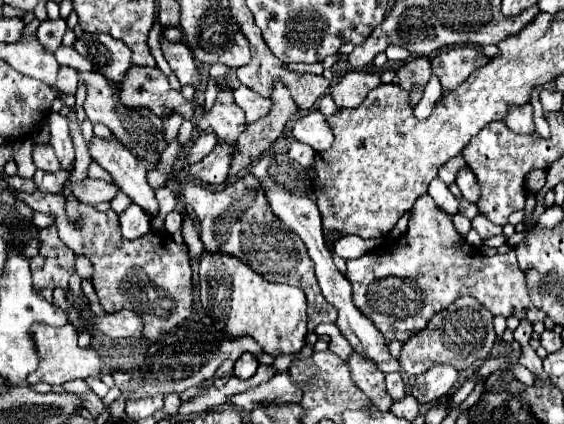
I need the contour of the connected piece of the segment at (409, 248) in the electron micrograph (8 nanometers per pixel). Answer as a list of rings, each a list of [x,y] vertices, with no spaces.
[[[430,196],[418,198],[412,212],[410,226],[400,238],[384,242],[380,248],[346,262],[354,304],[374,322],[386,342],[406,342],[414,332],[426,328],[434,314],[464,294],[478,298],[494,316],[502,314],[508,318],[516,314],[518,320],[526,318],[530,322],[546,318],[546,314],[530,302],[526,276],[512,250],[492,258],[478,254],[478,250],[454,230],[452,216],[438,208]]]

